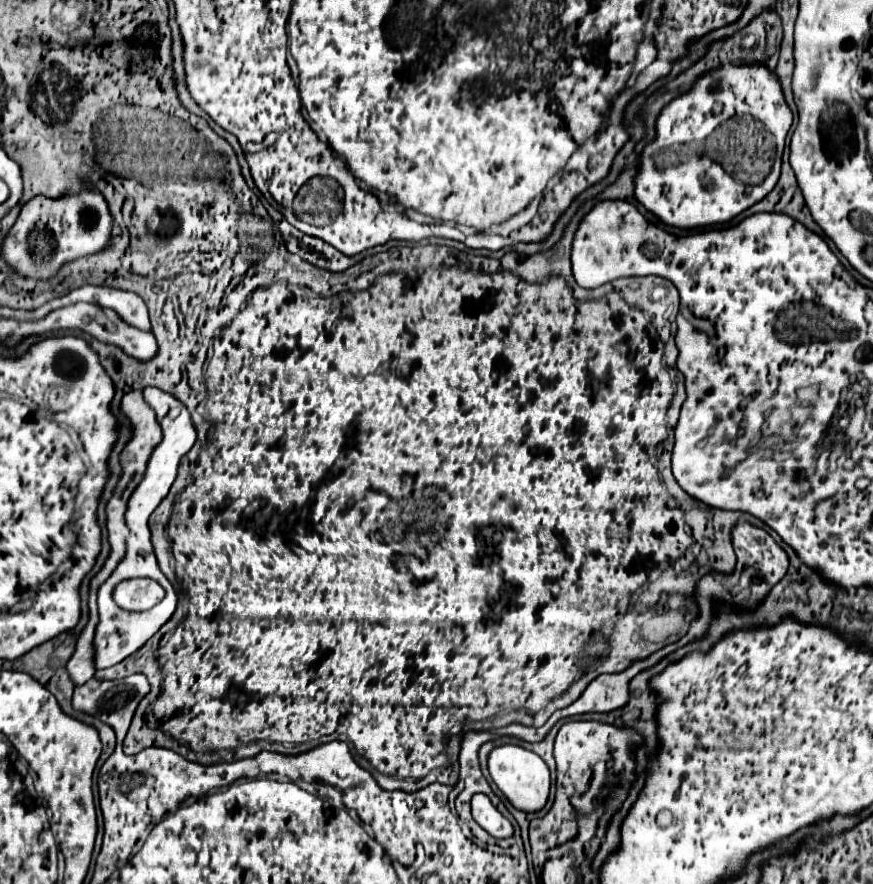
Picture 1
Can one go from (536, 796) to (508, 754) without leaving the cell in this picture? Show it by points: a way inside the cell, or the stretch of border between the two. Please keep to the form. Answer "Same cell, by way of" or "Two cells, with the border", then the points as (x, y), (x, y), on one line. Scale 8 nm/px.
Same cell, by way of (524, 780)

